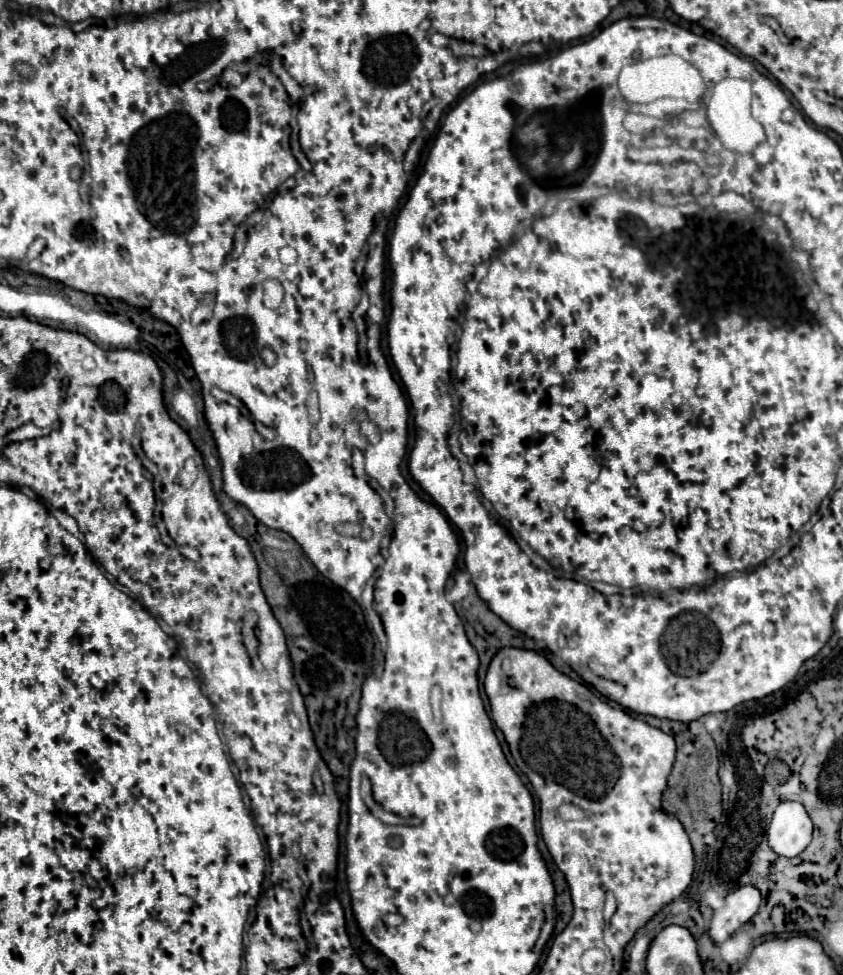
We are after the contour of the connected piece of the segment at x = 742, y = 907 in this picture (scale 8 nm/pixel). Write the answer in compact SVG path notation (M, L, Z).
M744 885L736 891L732 891L726 901L724 907L718 909L712 917L708 935L712 937L712 941L716 945L722 945L736 929L740 929L744 923L748 923L760 905L760 891L752 885Z

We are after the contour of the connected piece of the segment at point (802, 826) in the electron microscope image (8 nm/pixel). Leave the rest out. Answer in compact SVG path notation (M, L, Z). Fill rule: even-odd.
M784 801L776 807L768 827L768 843L782 857L796 857L812 841L812 821L806 809L796 801Z

